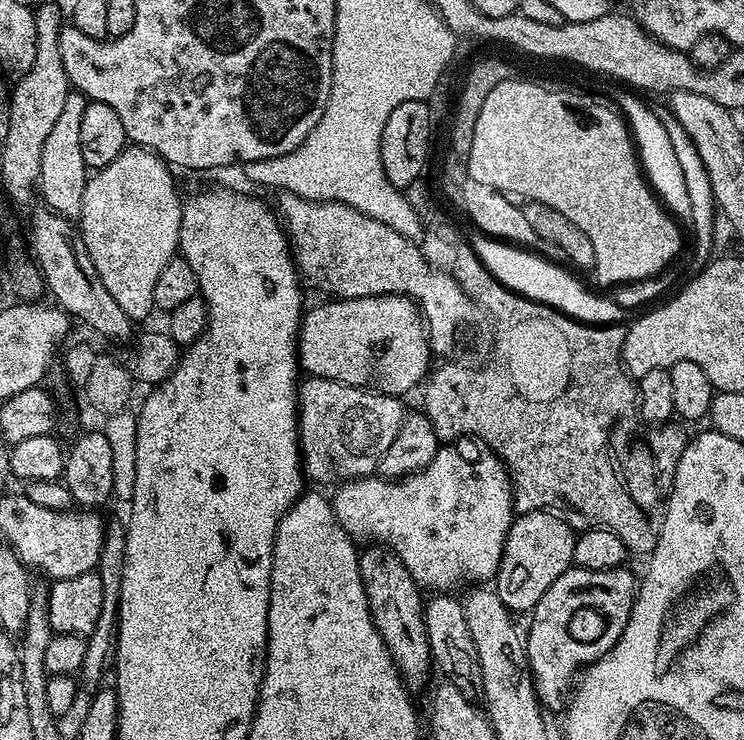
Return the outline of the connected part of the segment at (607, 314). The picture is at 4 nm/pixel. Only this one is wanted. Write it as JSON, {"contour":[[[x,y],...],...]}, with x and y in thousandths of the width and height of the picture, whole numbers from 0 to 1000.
{"contour":[[[645,324],[645,330],[633,332],[644,351],[653,358],[656,368],[687,395],[746,416],[780,436],[797,441],[835,436],[837,427],[841,427],[841,419],[831,414],[828,405],[817,400],[804,400],[790,392],[772,372],[758,365],[761,362],[757,358],[746,353],[742,355],[683,327],[676,328],[672,335],[667,335],[667,330],[656,330],[656,324]]]}

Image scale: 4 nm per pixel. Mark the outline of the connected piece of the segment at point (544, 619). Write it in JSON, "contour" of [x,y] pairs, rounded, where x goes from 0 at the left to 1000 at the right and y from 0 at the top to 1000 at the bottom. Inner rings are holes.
{"contour":[[[844,765],[821,769],[820,780],[831,793],[839,795],[828,800],[823,789],[812,795],[812,800],[801,796],[801,784],[808,782],[804,770],[792,768],[762,768],[750,781],[745,781],[739,797],[728,803],[719,822],[712,828],[715,845],[707,849],[707,869],[710,872],[710,899],[715,907],[715,920],[720,928],[720,941],[733,958],[759,955],[766,941],[766,931],[781,907],[784,895],[794,895],[813,886],[831,868],[836,851],[849,828],[849,812],[858,799],[858,778],[844,769]],[[780,830],[790,830],[804,838],[810,846],[809,857],[797,864],[785,865],[773,859],[774,838]]]}

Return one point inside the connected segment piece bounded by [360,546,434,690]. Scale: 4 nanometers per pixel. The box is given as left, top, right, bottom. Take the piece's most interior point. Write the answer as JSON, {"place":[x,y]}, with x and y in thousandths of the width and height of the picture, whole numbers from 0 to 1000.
{"place":[528,803]}

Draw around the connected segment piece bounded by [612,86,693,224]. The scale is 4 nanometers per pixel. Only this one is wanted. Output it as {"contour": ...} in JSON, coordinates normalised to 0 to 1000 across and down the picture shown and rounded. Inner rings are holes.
{"contour":[[[828,116],[823,124],[823,136],[840,161],[840,166],[849,180],[851,193],[855,196],[856,212],[867,242],[876,250],[878,258],[888,269],[888,274],[915,301],[929,301],[931,278],[927,262],[923,261],[922,246],[918,245],[917,228],[913,227],[911,214],[902,199],[901,186],[891,174],[890,165],[880,158],[876,146],[866,141],[848,120]]]}

